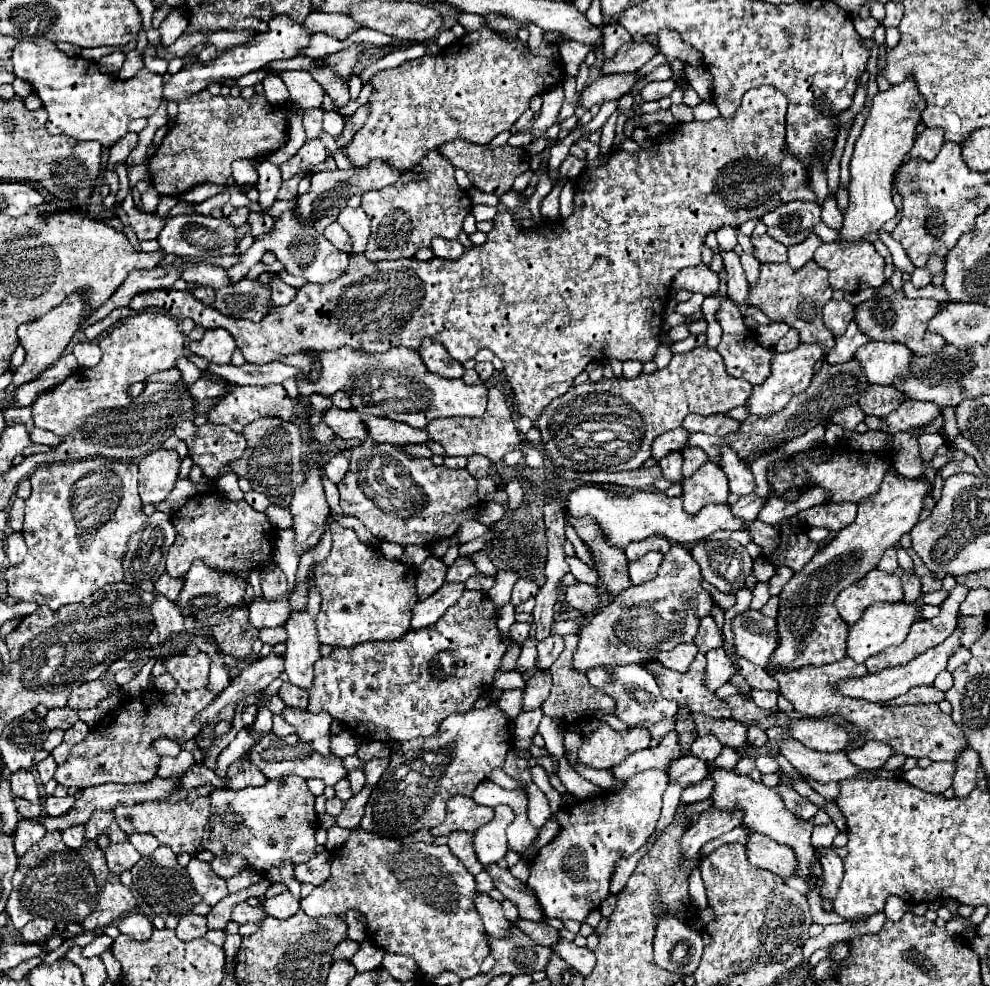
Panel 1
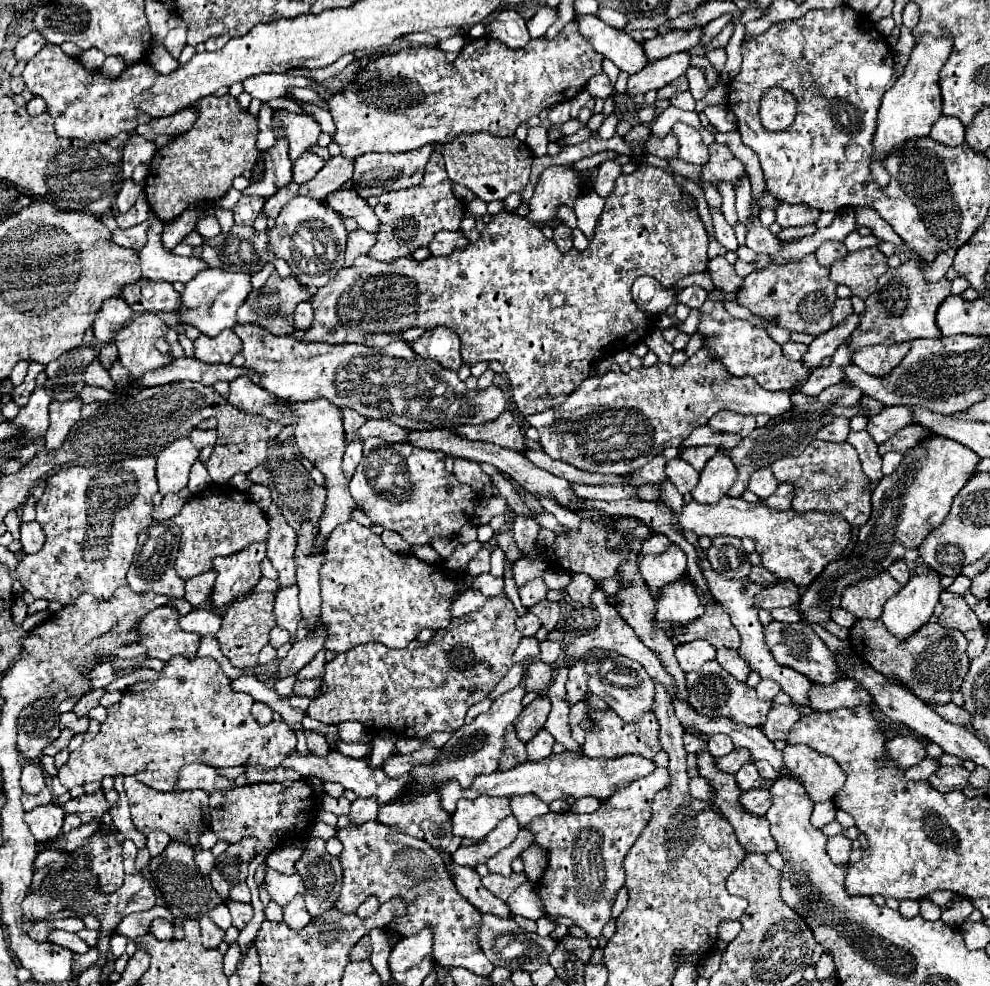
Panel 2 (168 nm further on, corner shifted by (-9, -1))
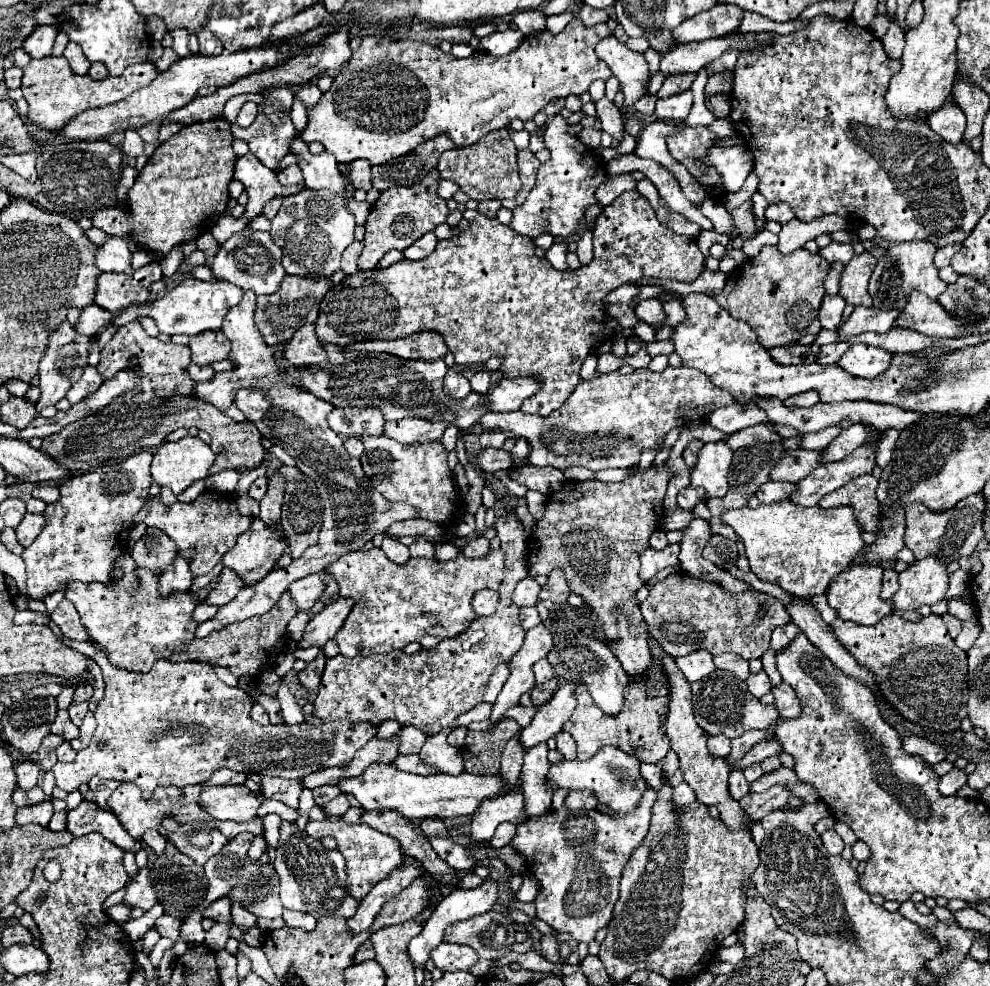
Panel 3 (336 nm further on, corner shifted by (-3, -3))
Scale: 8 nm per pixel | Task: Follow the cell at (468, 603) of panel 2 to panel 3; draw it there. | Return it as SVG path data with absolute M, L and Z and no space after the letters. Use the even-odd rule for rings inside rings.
M479 591L473 595L473 601L471 601L471 607L475 611L477 617L481 615L491 615L495 611L495 605L497 605L497 591Z

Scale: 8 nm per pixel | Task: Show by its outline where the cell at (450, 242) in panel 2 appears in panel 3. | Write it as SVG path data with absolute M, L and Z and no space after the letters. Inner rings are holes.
M425 233L423 237L419 237L419 241L415 241L415 245L411 245L409 249L405 249L403 255L407 259L423 259L423 257L427 257L427 255L433 253L433 249L435 249L437 243L439 241L437 241L435 233Z

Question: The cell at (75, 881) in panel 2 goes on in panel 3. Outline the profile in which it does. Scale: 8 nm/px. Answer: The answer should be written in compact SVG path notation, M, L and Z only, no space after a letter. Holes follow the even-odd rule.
M139 869L137 875L133 875L133 879L129 879L127 887L125 887L125 899L123 903L127 907L139 907L143 911L151 909L157 899L155 899L155 891L151 885L151 877L149 877L149 869Z

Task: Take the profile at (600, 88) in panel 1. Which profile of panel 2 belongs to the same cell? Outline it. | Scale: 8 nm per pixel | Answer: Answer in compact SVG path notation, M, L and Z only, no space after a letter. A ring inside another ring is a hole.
M687 51L673 53L665 59L659 59L657 63L649 63L649 67L645 67L643 71L629 77L627 95L635 97L639 93L657 91L657 89L665 87L667 83L675 81L677 77L681 77L689 69L689 65L691 65L691 55Z

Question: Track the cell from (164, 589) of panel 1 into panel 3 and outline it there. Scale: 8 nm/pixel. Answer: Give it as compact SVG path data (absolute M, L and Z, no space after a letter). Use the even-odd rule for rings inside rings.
M223 567L223 571L219 573L217 585L209 591L209 595L207 595L207 599L205 599L203 603L221 607L221 605L229 603L239 591L241 591L241 589L239 589L239 579L237 579L227 567Z

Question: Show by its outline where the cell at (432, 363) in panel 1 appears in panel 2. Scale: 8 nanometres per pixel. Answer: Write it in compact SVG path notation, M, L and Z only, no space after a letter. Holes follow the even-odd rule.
M435 327L433 331L425 331L421 339L409 343L409 347L419 355L441 363L447 369L459 371L461 367L461 353L459 353L459 337L451 329Z

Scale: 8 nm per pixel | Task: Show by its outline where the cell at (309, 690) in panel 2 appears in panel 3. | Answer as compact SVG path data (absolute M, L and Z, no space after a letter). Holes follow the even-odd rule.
M323 651L299 673L299 683L301 683L301 687L303 689L307 689L307 691L313 691L313 689L317 689L319 687L319 683L321 683L321 675L323 675L323 667L325 667L325 655L323 655Z

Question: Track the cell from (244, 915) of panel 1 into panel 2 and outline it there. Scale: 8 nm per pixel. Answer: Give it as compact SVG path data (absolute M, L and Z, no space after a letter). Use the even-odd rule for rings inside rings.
M227 901L227 907L231 911L231 917L233 917L233 927L237 929L243 929L251 917L253 917L253 907L251 905L245 905L245 903L237 903L237 901Z

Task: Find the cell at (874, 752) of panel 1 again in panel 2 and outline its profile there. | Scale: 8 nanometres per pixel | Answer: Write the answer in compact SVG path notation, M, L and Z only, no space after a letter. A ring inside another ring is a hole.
M899 735L887 743L887 755L889 761L893 761L897 767L909 769L927 757L927 747L917 737Z

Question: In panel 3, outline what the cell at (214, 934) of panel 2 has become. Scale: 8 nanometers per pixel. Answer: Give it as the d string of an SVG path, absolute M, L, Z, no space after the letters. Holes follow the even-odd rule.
M215 923L209 931L205 931L203 945L209 947L211 951L219 951L225 947L227 939L229 939L229 923Z

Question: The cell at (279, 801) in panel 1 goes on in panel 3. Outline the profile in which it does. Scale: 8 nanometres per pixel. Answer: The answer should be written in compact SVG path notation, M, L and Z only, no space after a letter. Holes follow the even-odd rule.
M219 785L201 791L199 805L219 821L249 821L257 817L259 805L265 801L261 793L249 791L245 785Z

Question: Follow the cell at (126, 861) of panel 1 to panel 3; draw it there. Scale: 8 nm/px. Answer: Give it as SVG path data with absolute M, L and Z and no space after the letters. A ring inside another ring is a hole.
M93 777L93 779L89 781L89 787L91 787L91 791L95 793L95 799L97 799L99 803L103 803L105 809L109 809L109 805L105 805L105 799L109 797L109 793L111 793L115 787L119 787L119 783L117 783L117 781L107 781L107 779Z

